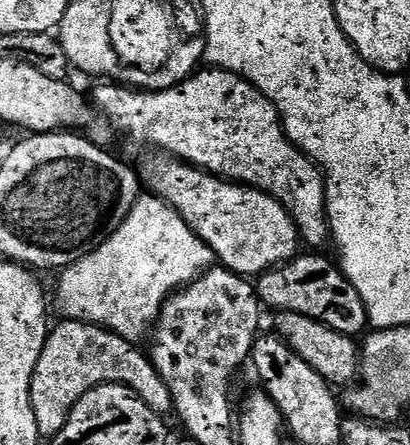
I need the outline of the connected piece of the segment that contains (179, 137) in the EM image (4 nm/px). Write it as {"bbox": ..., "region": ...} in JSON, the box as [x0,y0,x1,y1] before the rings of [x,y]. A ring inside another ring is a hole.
{"bbox":[92,67,330,250],"region":[[[203,67],[181,80],[176,86],[162,92],[143,92],[117,82],[102,82],[92,95],[92,104],[98,108],[127,136],[138,144],[147,144],[150,150],[176,156],[203,168],[213,176],[220,176],[248,188],[258,188],[272,198],[276,198],[288,210],[296,222],[298,235],[303,245],[311,244],[311,249],[322,250],[330,240],[330,223],[326,217],[326,181],[324,173],[314,161],[308,159],[298,147],[286,137],[282,129],[282,119],[276,106],[258,89],[235,72],[225,72],[223,68]]]}

